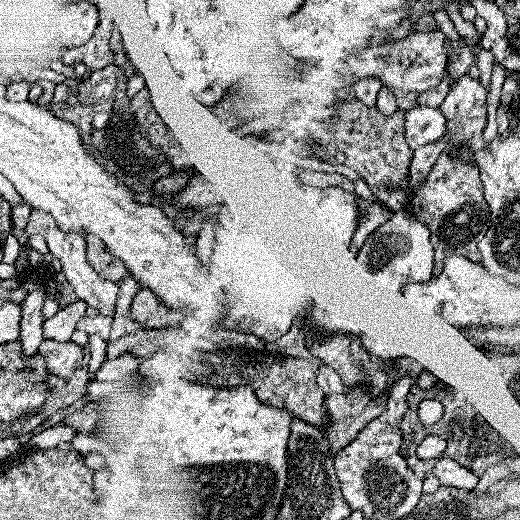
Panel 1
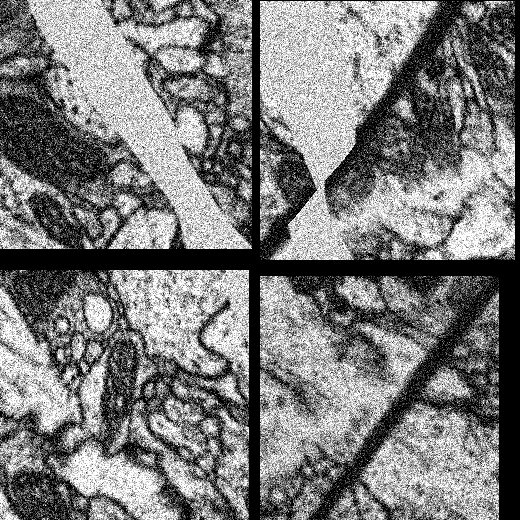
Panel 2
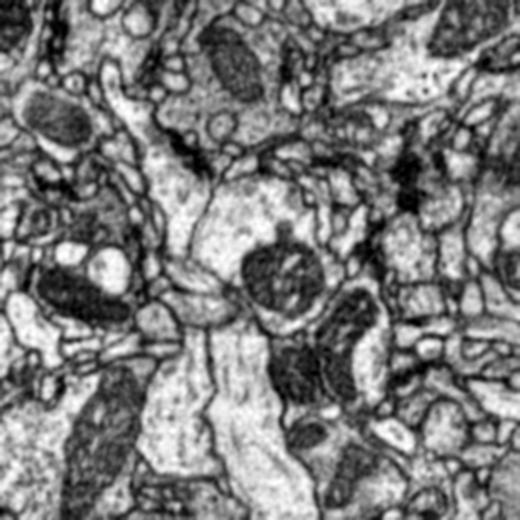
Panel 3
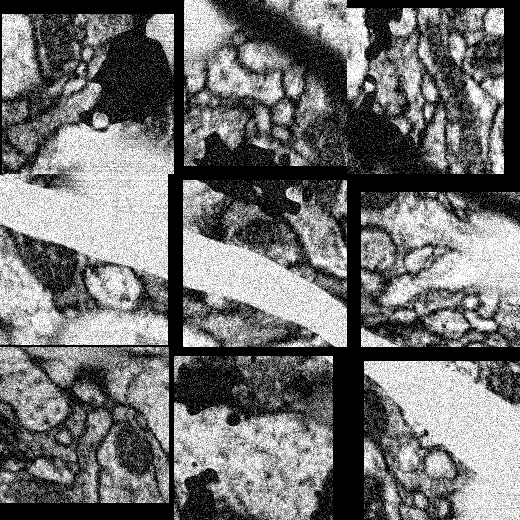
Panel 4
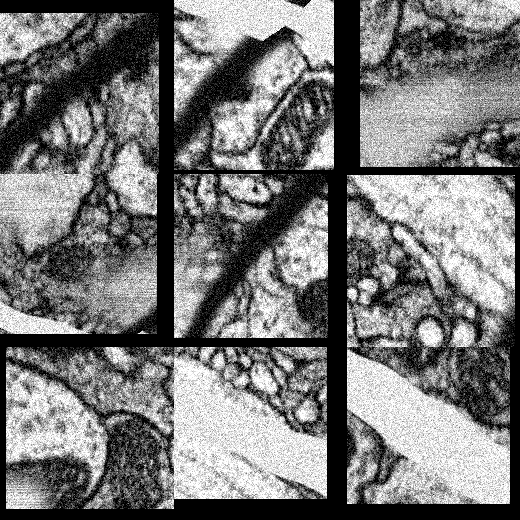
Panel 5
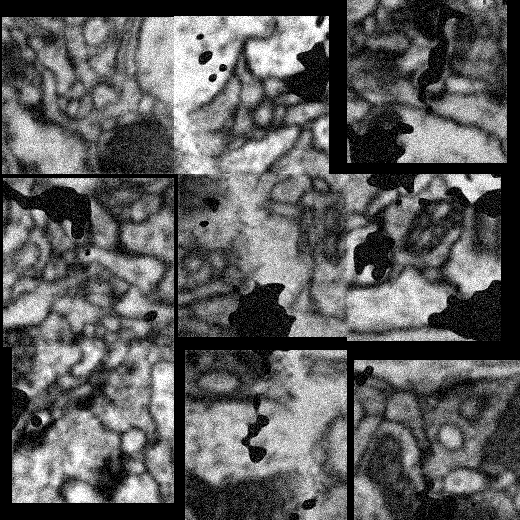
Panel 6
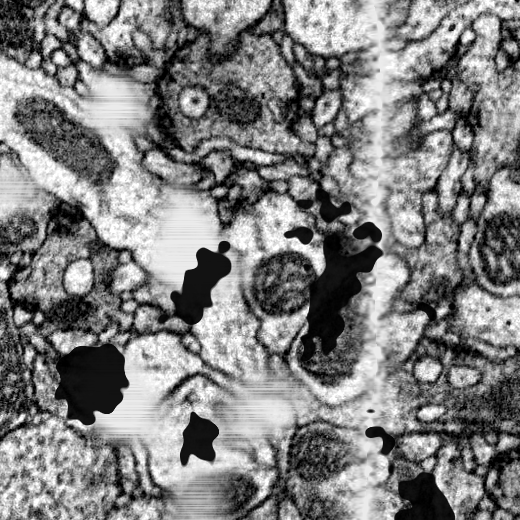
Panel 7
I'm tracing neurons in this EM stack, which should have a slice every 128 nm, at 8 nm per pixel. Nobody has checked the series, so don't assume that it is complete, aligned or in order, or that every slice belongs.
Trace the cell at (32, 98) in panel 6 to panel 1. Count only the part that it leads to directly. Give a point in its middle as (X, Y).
(18, 92)

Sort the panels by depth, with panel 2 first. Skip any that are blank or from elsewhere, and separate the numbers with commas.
2, 4, 6, 1, 5, 7, 3

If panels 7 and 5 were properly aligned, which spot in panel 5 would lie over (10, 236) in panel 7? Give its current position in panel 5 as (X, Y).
(358, 265)

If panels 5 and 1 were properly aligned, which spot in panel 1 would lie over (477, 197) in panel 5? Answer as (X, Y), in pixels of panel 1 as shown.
(107, 182)

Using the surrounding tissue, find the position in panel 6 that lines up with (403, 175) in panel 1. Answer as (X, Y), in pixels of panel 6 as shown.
(361, 182)

